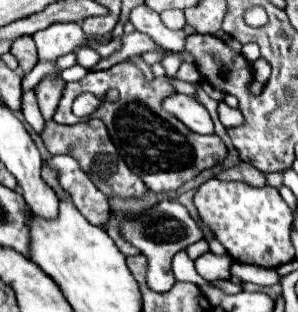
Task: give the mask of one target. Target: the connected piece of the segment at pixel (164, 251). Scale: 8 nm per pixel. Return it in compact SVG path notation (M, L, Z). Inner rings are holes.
M161 200L159 204L145 210L143 214L139 214L133 220L121 218L117 228L119 228L119 234L123 236L123 240L127 240L131 246L135 246L147 258L147 286L157 294L171 290L171 286L175 284L175 276L171 272L171 260L173 260L175 252L185 250L189 244L195 244L201 238L205 238L199 224L191 218L187 208L183 204L179 204L177 200Z

